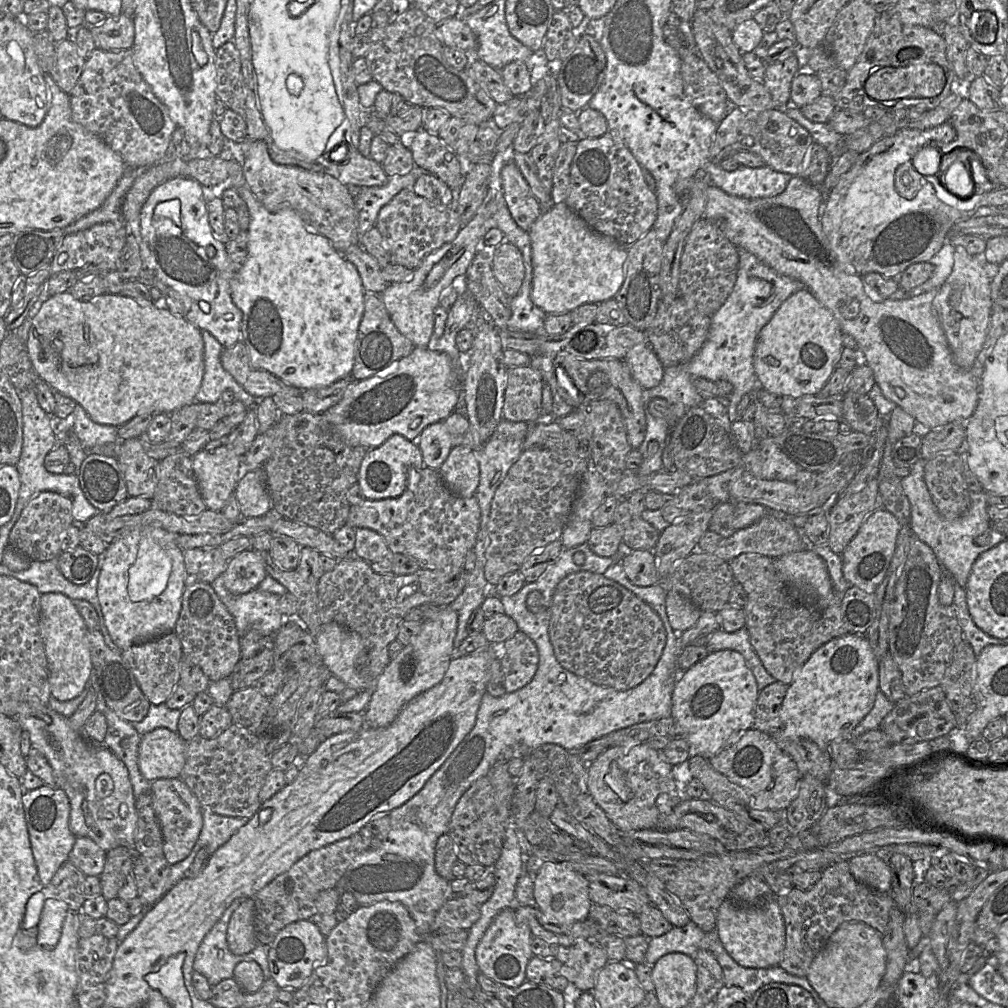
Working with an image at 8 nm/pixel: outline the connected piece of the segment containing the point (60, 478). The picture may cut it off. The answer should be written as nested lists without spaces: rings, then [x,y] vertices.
[[[24,390],[19,393],[22,402],[23,445],[16,468],[20,479],[20,489],[13,515],[21,514],[26,505],[41,492],[60,494],[71,502],[73,524],[84,525],[89,519],[100,513],[84,496],[77,475],[51,474],[44,467],[46,455],[59,443],[54,434],[54,417],[48,415],[39,406],[35,390]]]

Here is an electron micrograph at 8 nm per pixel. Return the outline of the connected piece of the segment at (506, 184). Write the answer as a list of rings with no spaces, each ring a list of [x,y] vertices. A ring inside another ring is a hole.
[[[513,161],[501,170],[501,186],[512,218],[520,228],[529,231],[541,214],[541,206]]]

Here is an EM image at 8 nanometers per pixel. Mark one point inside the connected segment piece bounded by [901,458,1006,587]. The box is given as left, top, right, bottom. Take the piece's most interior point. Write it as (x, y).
(953, 542)

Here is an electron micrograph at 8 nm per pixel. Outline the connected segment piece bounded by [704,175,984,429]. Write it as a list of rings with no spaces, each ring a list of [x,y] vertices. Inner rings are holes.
[[[796,175],[785,190],[774,197],[748,199],[729,195],[710,184],[706,188],[707,203],[704,217],[717,224],[723,234],[738,248],[755,255],[777,273],[801,281],[816,299],[829,309],[838,321],[842,333],[852,336],[873,370],[875,382],[883,395],[923,424],[935,429],[945,424],[967,420],[974,413],[979,396],[979,383],[984,371],[977,360],[970,369],[962,369],[953,360],[948,340],[942,329],[933,301],[939,289],[907,296],[902,300],[889,298],[877,301],[849,263],[842,262],[825,236],[820,208],[824,201],[822,187]]]

